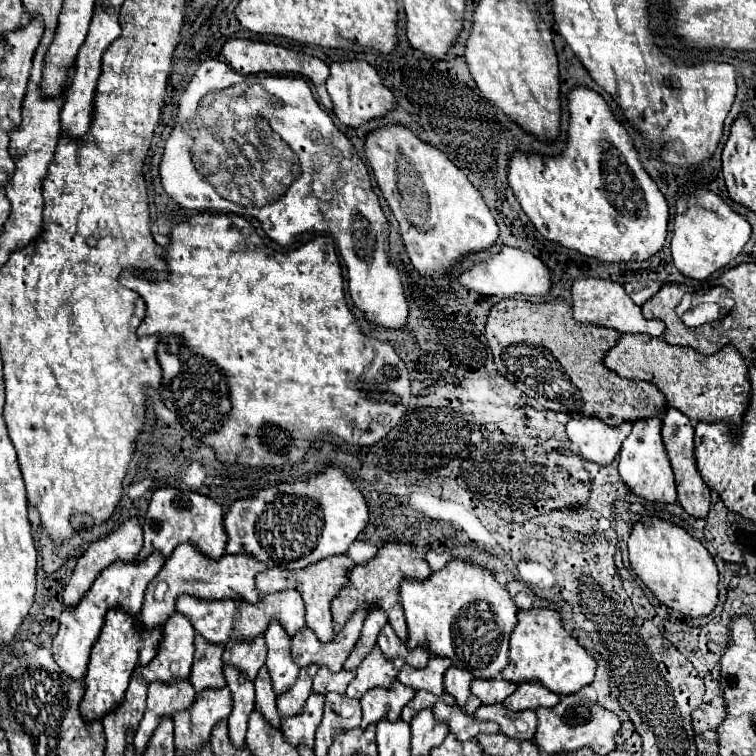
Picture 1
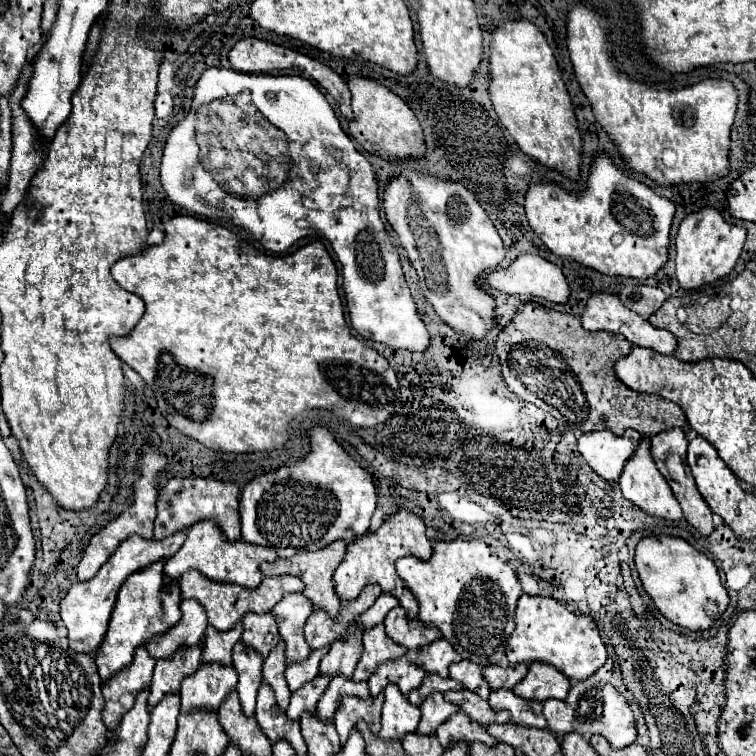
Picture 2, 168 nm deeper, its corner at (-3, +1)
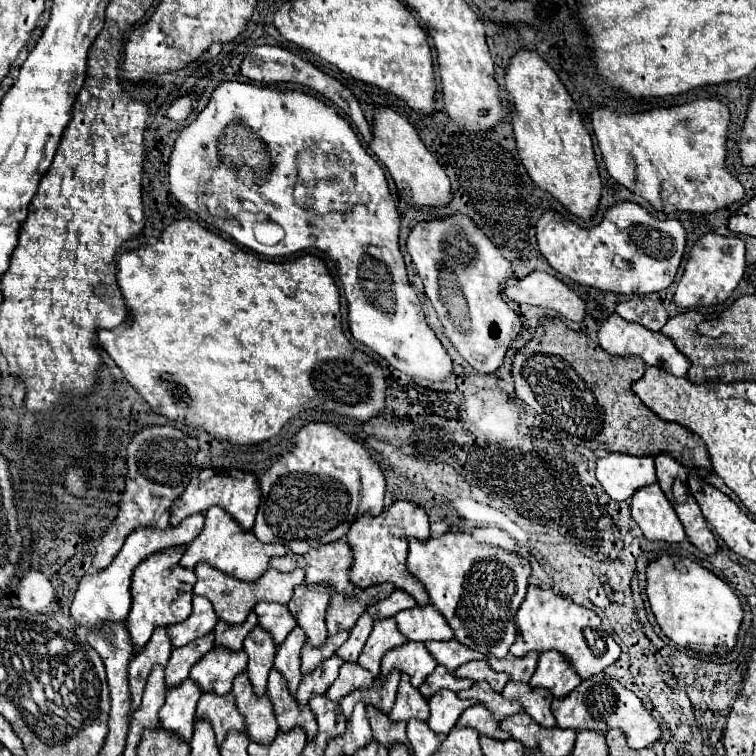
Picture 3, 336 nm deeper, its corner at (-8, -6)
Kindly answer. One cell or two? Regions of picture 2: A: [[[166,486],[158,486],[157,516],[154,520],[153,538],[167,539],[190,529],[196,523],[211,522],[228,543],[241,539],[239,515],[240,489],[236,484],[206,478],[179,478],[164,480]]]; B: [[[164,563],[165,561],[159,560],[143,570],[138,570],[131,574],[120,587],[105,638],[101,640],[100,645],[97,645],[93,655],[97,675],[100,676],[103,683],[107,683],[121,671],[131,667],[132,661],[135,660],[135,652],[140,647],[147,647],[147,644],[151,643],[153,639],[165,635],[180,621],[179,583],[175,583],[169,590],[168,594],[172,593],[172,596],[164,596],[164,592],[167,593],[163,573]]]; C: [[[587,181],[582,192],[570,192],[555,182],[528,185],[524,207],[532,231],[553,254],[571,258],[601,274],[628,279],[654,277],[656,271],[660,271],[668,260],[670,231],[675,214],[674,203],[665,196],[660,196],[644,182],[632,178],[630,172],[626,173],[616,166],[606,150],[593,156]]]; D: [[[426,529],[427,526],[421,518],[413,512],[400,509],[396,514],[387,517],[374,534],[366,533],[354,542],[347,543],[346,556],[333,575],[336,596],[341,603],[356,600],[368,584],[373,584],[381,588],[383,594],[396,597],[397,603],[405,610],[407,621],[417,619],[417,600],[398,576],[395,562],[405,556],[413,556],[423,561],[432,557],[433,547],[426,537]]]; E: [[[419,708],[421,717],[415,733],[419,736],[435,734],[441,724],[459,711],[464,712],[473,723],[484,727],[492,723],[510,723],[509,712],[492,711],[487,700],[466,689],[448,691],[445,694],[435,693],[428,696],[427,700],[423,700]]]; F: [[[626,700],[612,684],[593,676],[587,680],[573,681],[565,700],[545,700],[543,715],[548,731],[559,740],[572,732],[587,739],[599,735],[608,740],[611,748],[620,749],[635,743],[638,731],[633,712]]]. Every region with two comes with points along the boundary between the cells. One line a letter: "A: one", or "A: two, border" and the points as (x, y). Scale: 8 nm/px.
A: one
B: one
C: one
D: one
E: two, border (443, 694), (442, 696), (448, 702), (454, 703), (460, 710)
F: one

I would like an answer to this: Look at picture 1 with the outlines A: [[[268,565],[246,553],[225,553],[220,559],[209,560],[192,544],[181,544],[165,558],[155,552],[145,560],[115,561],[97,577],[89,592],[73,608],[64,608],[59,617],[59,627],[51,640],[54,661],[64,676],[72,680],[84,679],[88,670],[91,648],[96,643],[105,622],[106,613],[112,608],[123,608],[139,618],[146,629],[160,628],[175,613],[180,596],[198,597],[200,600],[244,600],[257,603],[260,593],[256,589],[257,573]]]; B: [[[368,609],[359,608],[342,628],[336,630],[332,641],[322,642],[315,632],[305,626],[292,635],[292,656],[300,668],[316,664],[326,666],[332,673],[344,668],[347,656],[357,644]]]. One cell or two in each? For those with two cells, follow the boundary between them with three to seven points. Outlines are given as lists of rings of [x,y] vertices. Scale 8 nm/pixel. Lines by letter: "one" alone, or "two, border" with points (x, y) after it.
A: two, border (166, 558), (162, 567), (144, 589), (142, 604), (137, 616)
B: one

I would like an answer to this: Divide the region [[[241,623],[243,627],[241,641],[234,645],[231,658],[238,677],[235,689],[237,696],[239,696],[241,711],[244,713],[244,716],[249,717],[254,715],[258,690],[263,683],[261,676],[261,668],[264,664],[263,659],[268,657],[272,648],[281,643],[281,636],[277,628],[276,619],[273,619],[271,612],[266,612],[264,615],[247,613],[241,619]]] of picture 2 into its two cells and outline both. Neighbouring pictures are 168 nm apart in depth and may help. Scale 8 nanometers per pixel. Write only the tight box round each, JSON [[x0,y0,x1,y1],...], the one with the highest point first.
[[241,612,281,659],[231,641,263,716]]

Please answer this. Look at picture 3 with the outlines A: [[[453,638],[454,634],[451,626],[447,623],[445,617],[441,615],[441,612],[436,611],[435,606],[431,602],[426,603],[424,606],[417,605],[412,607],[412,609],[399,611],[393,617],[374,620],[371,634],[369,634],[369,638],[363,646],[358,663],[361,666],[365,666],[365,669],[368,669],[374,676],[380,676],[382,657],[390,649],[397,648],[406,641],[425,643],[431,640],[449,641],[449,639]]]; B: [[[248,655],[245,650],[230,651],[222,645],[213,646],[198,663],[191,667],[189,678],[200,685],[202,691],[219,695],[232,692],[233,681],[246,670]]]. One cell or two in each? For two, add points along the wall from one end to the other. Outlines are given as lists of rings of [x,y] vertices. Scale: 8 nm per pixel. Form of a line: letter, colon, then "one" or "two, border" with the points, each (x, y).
A: two, border (394, 616), (397, 628), (408, 640)
B: one

